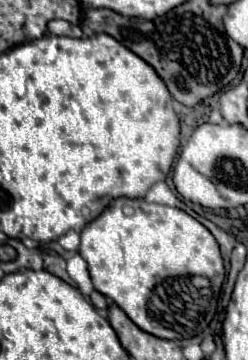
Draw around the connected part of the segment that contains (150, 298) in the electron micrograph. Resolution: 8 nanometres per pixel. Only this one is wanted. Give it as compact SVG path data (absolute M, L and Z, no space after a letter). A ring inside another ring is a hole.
M114 199L100 217L82 229L78 253L88 263L94 289L114 301L142 331L154 337L172 341L192 339L216 315L216 303L224 283L224 261L218 243L202 223L176 207L146 203L144 199ZM124 205L132 207L134 213L126 215Z

